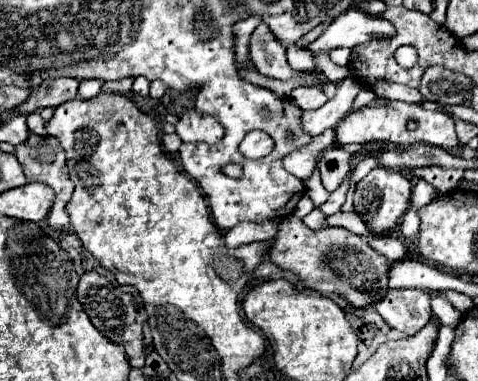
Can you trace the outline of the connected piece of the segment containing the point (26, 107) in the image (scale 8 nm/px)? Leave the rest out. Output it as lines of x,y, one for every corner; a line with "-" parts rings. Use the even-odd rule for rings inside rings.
75,78
43,80
39,84
39,88
35,88
31,92
31,96
15,108
15,112
23,114
23,116
29,116
29,114
33,114
37,110
43,110
43,108
57,108
63,102
69,102
69,100
77,98
77,86
79,86
79,82

